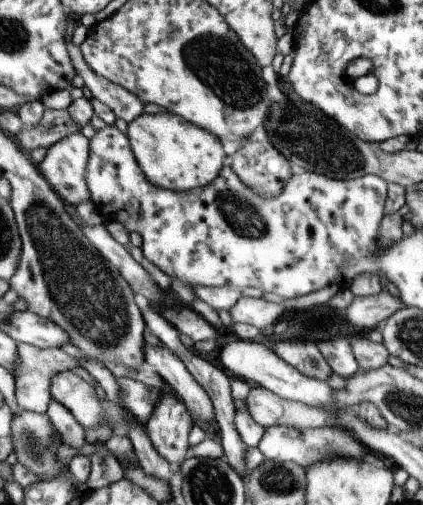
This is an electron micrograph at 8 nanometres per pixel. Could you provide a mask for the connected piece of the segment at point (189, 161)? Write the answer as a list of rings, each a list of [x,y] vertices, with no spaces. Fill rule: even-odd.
[[[171,112],[143,114],[128,125],[133,155],[149,183],[161,189],[189,191],[213,183],[230,159],[219,137]]]

